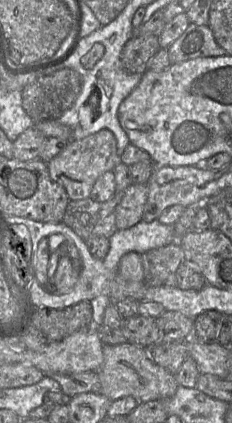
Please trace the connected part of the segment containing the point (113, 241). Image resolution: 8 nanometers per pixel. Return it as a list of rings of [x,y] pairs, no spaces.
[[[158,219],[152,222],[141,220],[130,228],[119,229],[109,238],[109,240],[110,248],[103,262],[106,268],[112,271],[117,271],[122,256],[129,252],[143,254],[151,249],[159,248],[177,241],[174,225],[163,224]]]

